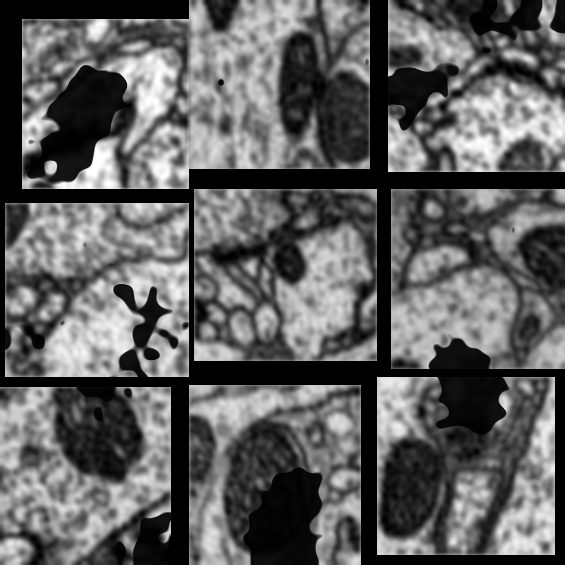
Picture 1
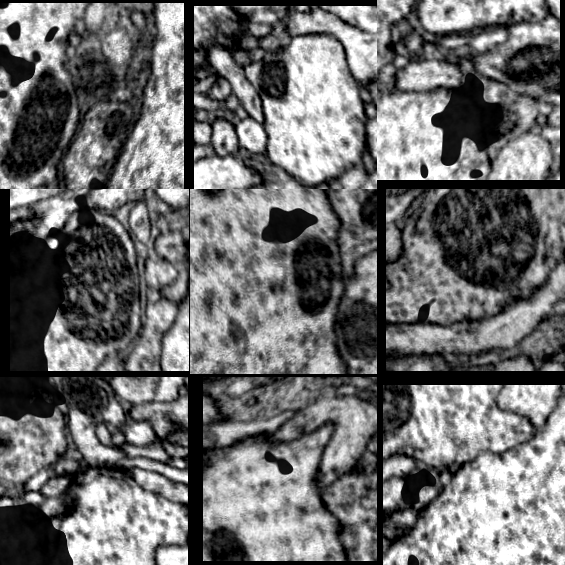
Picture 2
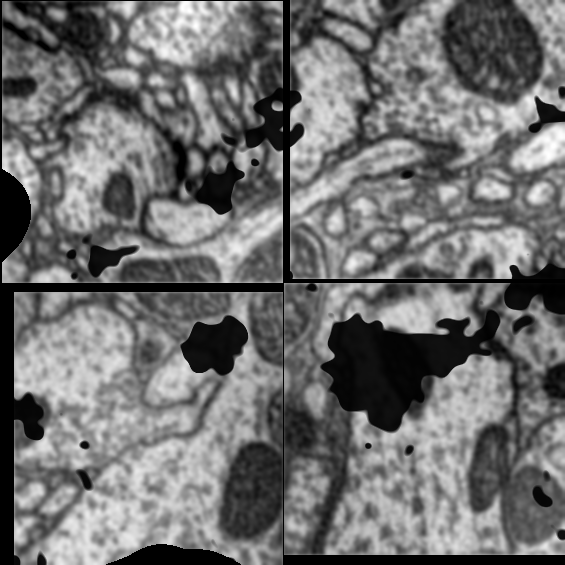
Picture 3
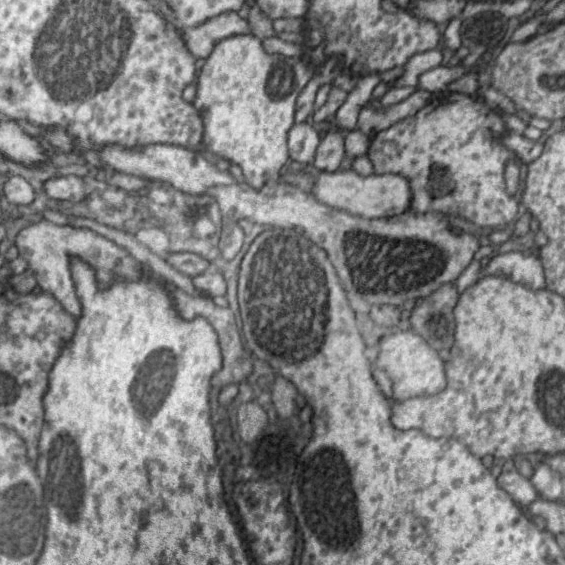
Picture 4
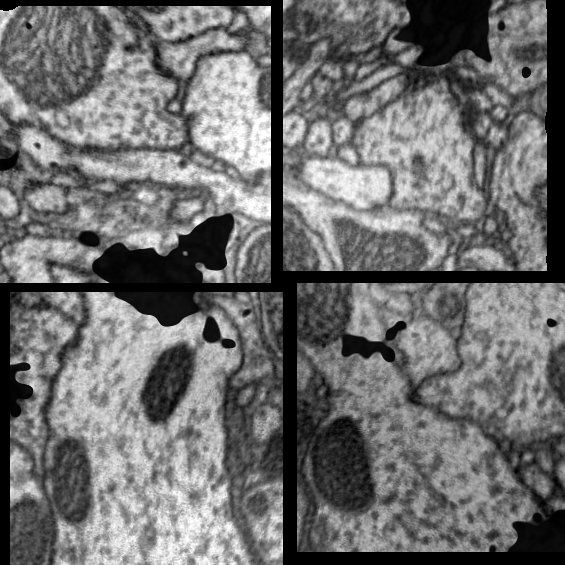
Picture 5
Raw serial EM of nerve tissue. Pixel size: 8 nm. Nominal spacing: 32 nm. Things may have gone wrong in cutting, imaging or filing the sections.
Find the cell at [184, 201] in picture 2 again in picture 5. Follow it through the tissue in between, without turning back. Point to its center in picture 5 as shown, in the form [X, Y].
[183, 210]

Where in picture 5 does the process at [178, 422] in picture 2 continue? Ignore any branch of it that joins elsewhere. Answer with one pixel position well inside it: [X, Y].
[330, 8]

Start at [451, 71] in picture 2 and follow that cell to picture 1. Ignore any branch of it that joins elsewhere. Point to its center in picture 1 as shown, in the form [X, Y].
[428, 266]

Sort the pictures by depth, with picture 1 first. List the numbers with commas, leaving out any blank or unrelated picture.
1, 3, 4, 5, 2

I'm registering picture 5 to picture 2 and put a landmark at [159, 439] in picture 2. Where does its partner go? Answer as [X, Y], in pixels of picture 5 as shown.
[382, 41]

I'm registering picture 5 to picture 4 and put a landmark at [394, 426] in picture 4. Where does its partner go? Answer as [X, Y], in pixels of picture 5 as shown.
[410, 402]

